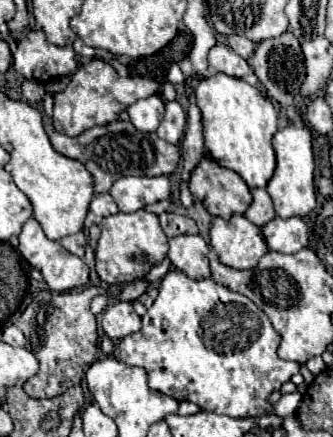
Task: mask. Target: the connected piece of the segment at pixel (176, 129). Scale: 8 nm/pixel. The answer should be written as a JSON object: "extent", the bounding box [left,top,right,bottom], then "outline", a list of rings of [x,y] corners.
{"extent":[156,101,186,143],"outline":[[[172,101],[172,103],[166,103],[166,115],[156,133],[162,139],[174,143],[174,139],[182,139],[184,125],[186,125],[186,111],[180,107],[178,101]]]}

